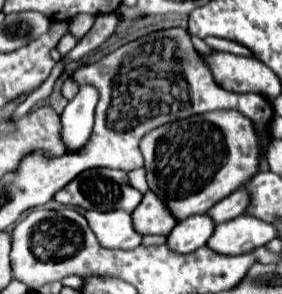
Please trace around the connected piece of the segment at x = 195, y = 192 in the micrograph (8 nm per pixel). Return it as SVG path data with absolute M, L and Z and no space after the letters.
M212 110L198 116L190 116L184 120L176 120L170 124L164 124L140 142L140 152L144 156L144 168L150 190L160 196L160 200L166 202L166 206L172 210L172 214L178 220L184 220L192 214L204 214L208 212L216 202L244 186L254 174L258 174L260 160L264 154L264 148L260 146L260 136L252 124L250 118L246 118L242 112L236 110Z

